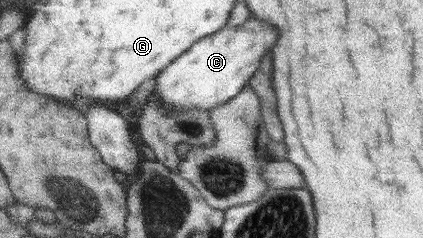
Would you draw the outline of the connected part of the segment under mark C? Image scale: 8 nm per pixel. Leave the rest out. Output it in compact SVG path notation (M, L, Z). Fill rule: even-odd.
M250 16L241 26L225 26L219 33L201 39L199 43L192 45L187 53L179 56L165 70L155 78L155 95L161 97L166 108L176 108L176 110L191 110L192 108L214 109L227 101L237 97L249 85L251 78L260 69L262 59L273 52L273 48L279 40L279 28L263 23L257 17Z

